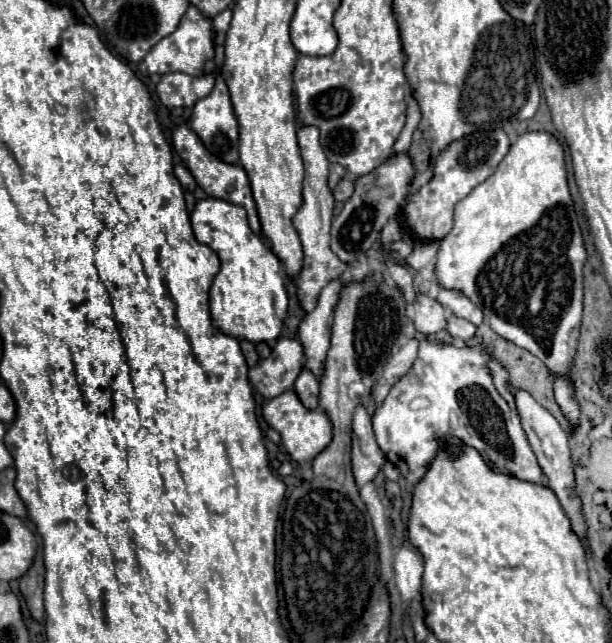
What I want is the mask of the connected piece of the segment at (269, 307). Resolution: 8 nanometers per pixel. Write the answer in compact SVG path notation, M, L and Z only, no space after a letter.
M205 198L195 204L191 226L195 238L201 244L207 244L221 260L221 270L209 290L213 326L227 336L255 344L277 340L287 314L287 290L281 262L259 240L259 236L251 232L245 208L227 200Z

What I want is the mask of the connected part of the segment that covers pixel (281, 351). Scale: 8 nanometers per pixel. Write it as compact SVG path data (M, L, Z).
M279 338L271 356L259 360L259 364L249 370L249 380L261 396L271 400L293 388L303 362L301 344L291 338Z

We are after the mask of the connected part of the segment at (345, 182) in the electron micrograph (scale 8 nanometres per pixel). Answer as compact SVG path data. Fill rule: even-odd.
M345 176L339 184L337 184L337 188L335 188L335 192L333 192L333 196L335 196L335 200L341 200L341 202L347 202L349 198L351 198L351 194L353 194L353 190L355 190L355 184L353 184L353 180L349 178L349 176Z

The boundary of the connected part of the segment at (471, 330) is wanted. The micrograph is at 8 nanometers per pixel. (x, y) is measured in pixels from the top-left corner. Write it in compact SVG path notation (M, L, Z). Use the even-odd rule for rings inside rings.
M449 314L449 318L447 318L447 332L453 338L459 338L459 340L467 342L475 334L475 330L477 328L471 322L467 322L467 320L463 320L463 318L455 316L455 314Z

